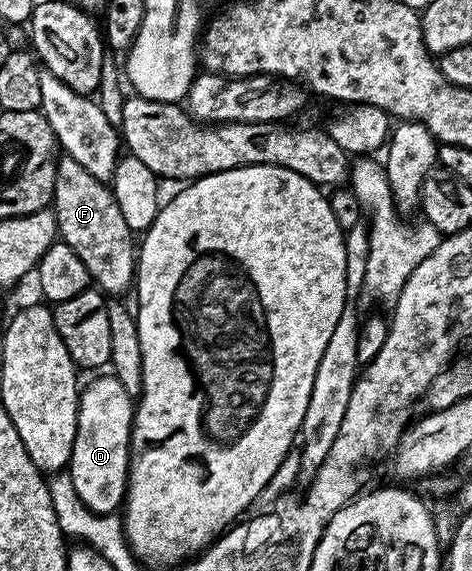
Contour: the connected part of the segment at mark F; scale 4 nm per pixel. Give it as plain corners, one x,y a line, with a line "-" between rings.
58,158
51,210
57,218
60,242
71,245
71,249
79,253
83,265
87,265
90,280
106,296
121,297
128,287
130,290
134,286
139,254
135,246
135,233
128,227
108,182
91,177
79,161

